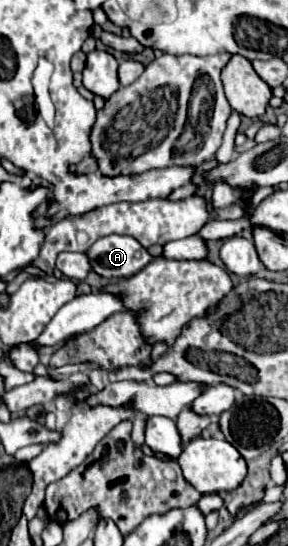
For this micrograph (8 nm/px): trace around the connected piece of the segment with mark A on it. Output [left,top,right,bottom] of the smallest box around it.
[85,236,153,278]

